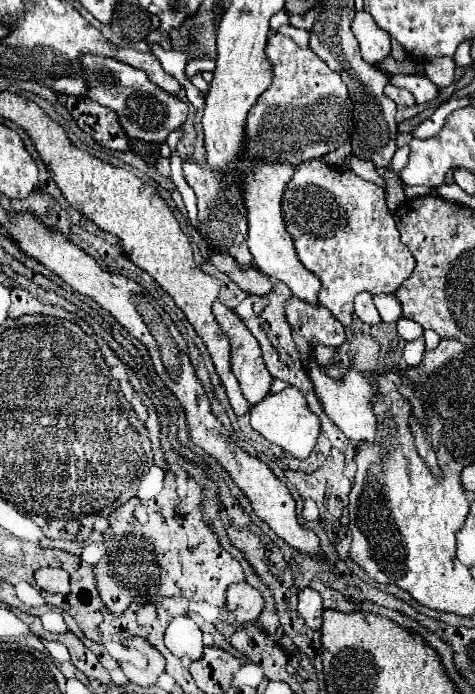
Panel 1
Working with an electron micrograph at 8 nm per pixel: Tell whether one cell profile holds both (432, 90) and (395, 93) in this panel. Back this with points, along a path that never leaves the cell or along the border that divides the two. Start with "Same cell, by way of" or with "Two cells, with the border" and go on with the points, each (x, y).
Two cells, with the border (389, 84), (392, 84), (400, 88), (405, 88), (408, 91), (410, 91), (410, 93), (412, 93), (412, 95), (414, 96), (415, 104)

